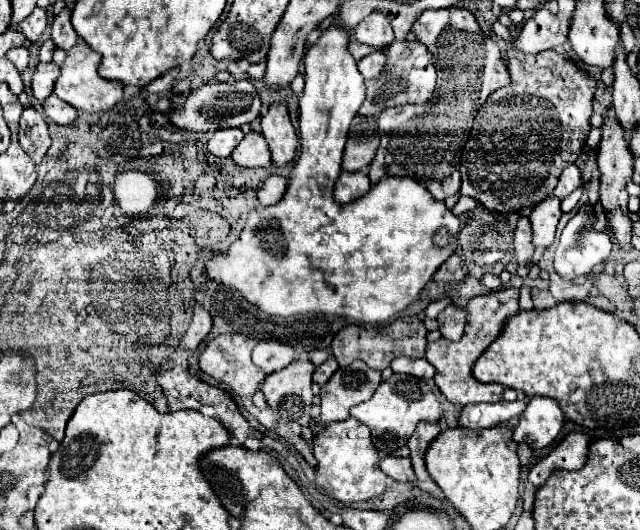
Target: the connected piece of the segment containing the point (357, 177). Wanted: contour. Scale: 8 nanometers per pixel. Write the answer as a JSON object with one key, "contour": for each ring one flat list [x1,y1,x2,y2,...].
{"contour":[[343,171,341,177,335,183,333,195,335,195,335,199,339,203,349,203,353,199,363,197,369,189,371,189,371,181,369,181,369,177,367,177,365,171,357,171,357,173]]}

